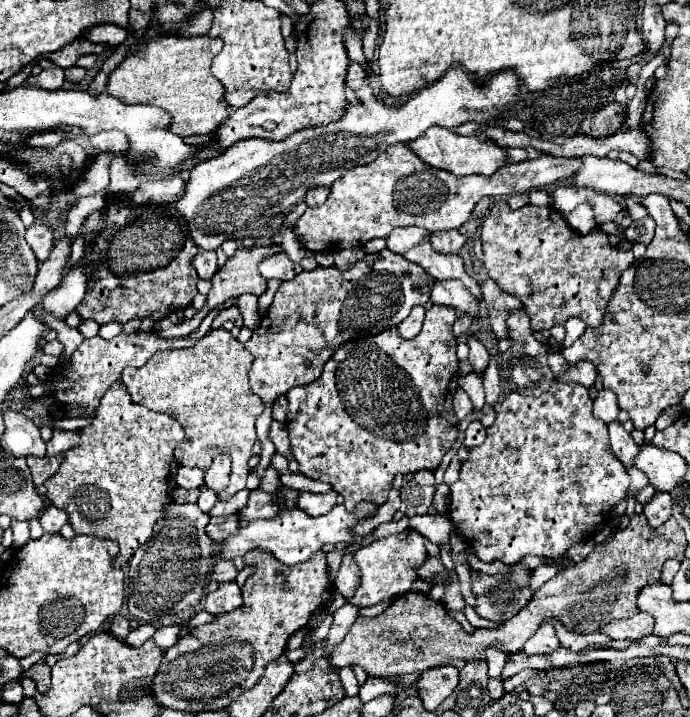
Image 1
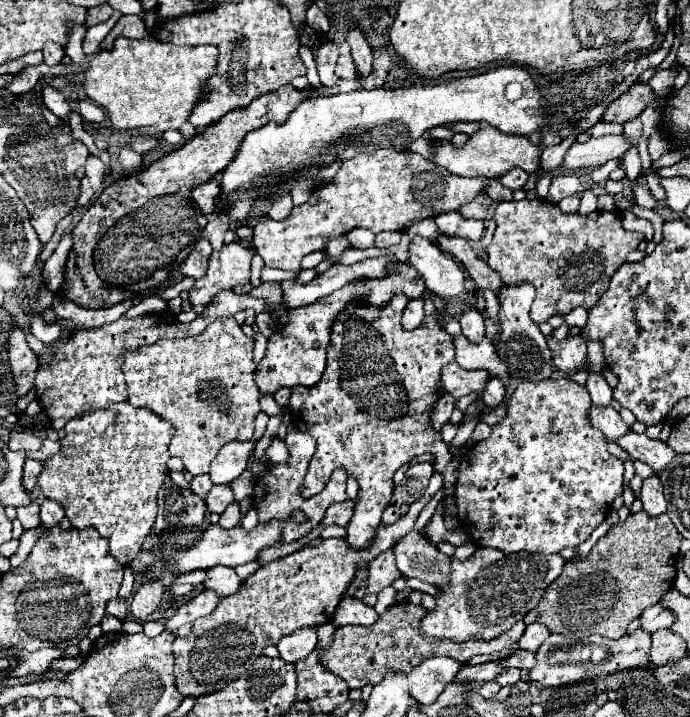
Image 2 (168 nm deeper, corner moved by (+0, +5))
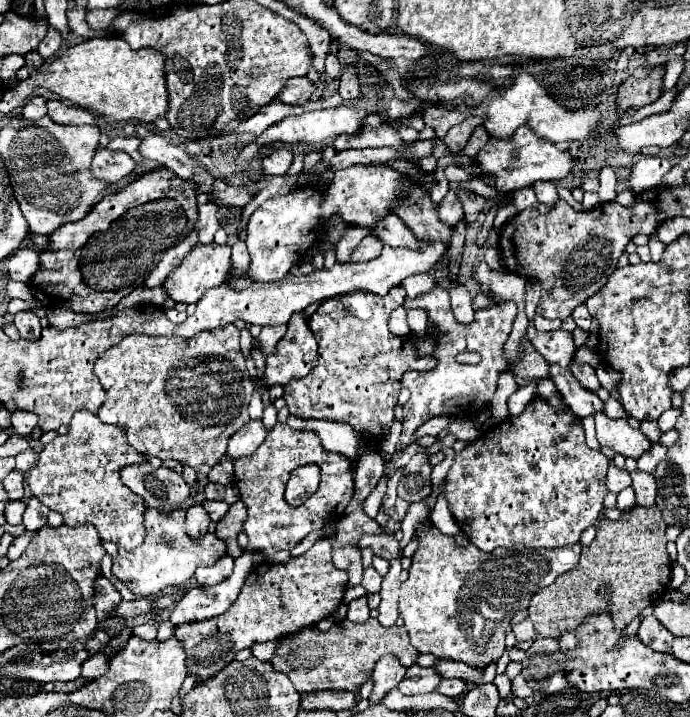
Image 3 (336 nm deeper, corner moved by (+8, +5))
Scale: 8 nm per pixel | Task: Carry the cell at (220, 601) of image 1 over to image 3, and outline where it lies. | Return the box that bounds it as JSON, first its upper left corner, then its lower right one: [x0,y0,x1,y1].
[195,554,233,588]

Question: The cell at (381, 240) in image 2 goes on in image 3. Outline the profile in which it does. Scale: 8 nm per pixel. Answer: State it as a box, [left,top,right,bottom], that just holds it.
[351,236,383,262]

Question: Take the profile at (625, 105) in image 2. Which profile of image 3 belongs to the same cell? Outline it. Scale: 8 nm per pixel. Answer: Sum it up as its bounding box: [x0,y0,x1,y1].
[617,66,665,114]

